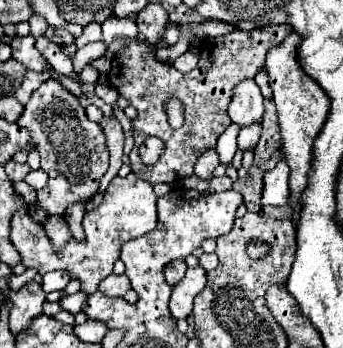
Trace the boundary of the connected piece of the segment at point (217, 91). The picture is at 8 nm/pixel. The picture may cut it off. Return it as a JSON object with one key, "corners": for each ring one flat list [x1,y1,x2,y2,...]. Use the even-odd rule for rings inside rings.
{"corners":[[108,17,102,23,104,35,102,39,110,43,114,37,124,37,128,41,126,49,112,61,112,69,108,73,110,85,124,95,132,107,136,107,138,117,132,121,134,127,134,149,130,151,130,165,132,171,154,183,172,183,178,179,186,179,194,171,196,159,216,145,218,137,228,127,228,99,236,83,242,79,254,79,254,75,264,67,266,53,284,41,284,37,292,31,290,25,266,25,266,29,242,31,236,29,234,33,205,39,200,49,200,61,194,71,180,73,170,63,162,63,156,59,156,53,150,53,144,43,136,41,136,23,132,19,118,19],[178,97,184,103,184,125,180,129,172,129,168,125,166,113,162,111,162,99],[146,137,160,137,166,143,160,159,154,165,144,165,138,147]]}

